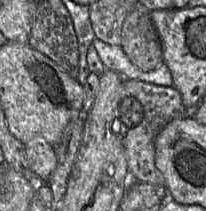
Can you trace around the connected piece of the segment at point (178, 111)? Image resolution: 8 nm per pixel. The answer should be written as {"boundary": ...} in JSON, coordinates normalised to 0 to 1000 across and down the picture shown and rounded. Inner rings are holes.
{"boundary":[[[597,374],[558,502],[549,626],[602,701],[631,848],[801,886],[796,834],[752,777],[752,664],[820,578],[898,545],[903,507],[845,408],[796,412],[680,379]]]}

